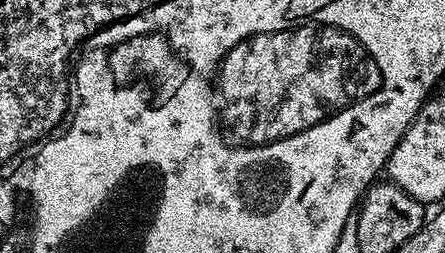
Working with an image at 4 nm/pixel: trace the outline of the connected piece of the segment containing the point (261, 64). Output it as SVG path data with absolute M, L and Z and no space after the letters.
M295 19L295 23L267 27L267 31L251 31L251 35L235 39L231 51L223 51L219 75L215 75L215 111L223 115L223 127L231 131L231 139L243 143L243 155L275 155L275 151L267 151L267 143L283 143L283 135L299 135L303 127L335 119L339 111L355 107L359 99L367 99L383 87L387 87L387 67L355 31L347 31L339 23L323 23L323 19Z

